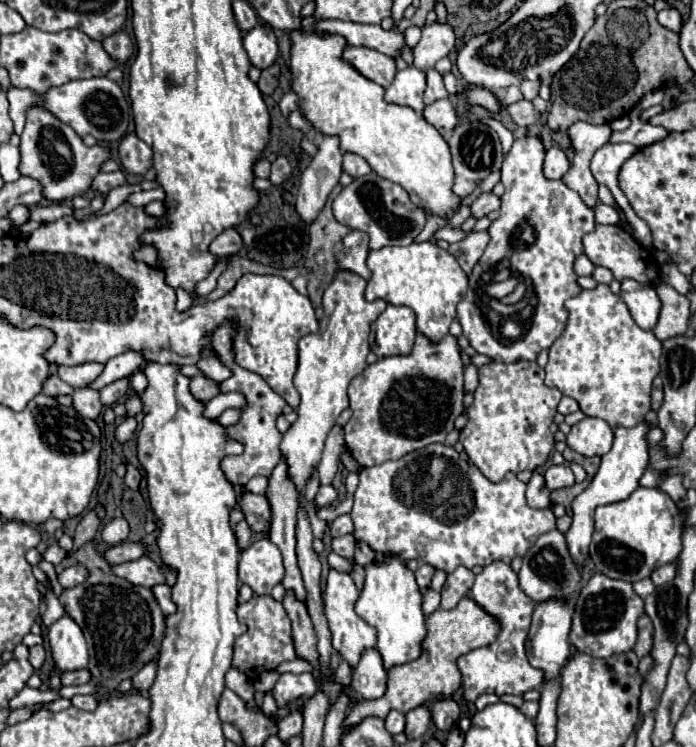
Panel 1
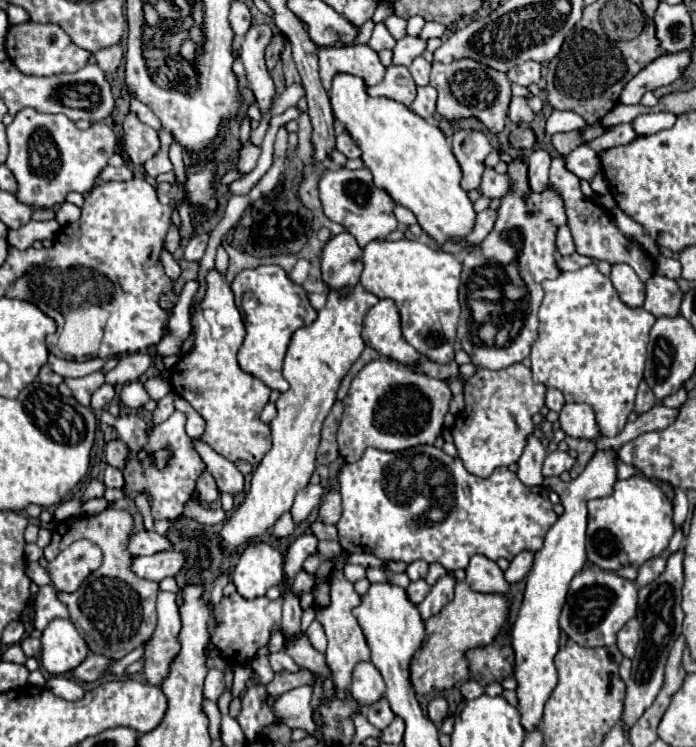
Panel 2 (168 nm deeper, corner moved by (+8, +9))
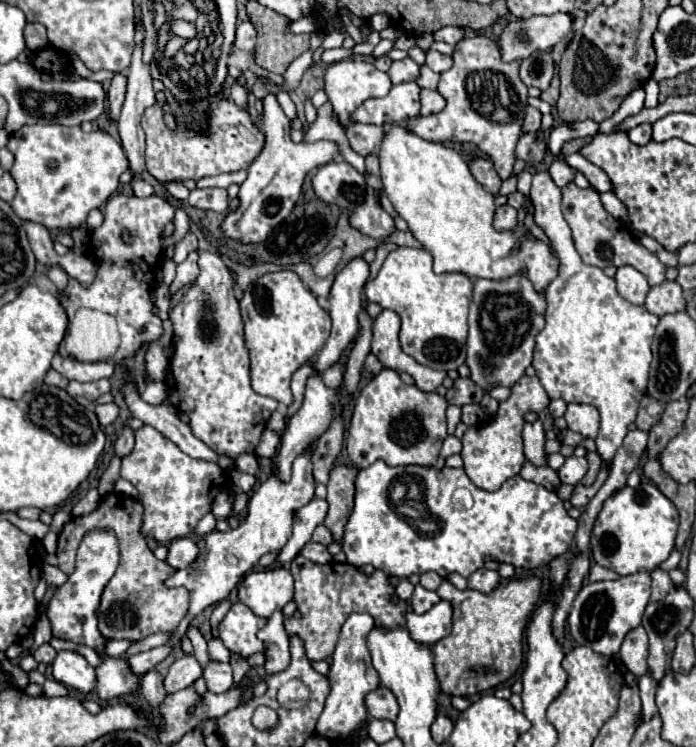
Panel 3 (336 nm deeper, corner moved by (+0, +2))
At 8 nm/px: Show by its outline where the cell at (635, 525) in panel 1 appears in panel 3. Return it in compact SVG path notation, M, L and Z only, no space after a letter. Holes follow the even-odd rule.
M642 483L636 489L626 485L604 501L604 507L596 517L590 535L592 557L598 565L608 567L618 575L632 575L640 569L656 569L672 553L676 533L676 507L660 493L660 489L656 489L656 485Z

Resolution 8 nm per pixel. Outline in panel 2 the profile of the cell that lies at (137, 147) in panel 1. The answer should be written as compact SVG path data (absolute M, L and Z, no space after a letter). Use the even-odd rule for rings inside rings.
M128 114L124 120L124 150L132 164L144 164L160 148L158 132L142 124L136 114Z

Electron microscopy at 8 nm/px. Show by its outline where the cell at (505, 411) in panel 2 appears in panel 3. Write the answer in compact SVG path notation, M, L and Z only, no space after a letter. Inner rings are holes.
M524 375L518 383L512 385L512 395L500 403L498 413L492 421L480 423L470 427L462 437L462 459L464 459L464 471L470 477L470 481L484 489L484 491L496 491L506 479L520 473L526 457L522 449L522 427L524 427L524 413L536 411L540 413L544 407L548 407L550 399L544 393L544 387L540 385L538 377Z

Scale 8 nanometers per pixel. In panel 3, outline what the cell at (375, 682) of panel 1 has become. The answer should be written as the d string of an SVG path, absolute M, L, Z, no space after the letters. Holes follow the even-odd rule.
M378 687L374 689L368 697L366 697L366 707L370 717L374 719L388 719L388 721L396 721L398 717L398 703L396 697L392 695L392 691Z

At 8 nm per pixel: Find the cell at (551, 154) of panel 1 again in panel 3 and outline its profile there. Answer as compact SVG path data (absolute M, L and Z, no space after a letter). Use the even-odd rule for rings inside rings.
M546 171L534 173L530 197L534 205L534 223L546 233L546 237L550 239L552 253L558 257L558 277L548 285L544 293L548 305L546 325L536 335L532 367L536 369L536 375L550 399L564 399L566 403L588 403L600 411L602 431L596 437L596 453L604 463L610 463L614 459L616 449L622 445L628 433L628 425L636 419L638 401L646 395L648 367L652 361L650 343L658 319L644 305L632 305L630 301L620 297L616 291L616 281L612 277L606 277L602 269L584 265L580 261L580 255L576 253L576 247L572 243L570 227L562 217L560 189L554 185Z

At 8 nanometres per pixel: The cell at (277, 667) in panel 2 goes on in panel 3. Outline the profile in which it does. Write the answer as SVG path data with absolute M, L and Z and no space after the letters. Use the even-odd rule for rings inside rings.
M276 611L266 627L258 633L258 639L264 643L266 651L266 673L278 673L278 671L284 671L288 667L288 661L290 661L290 637L286 635L284 631L284 615L280 611Z

